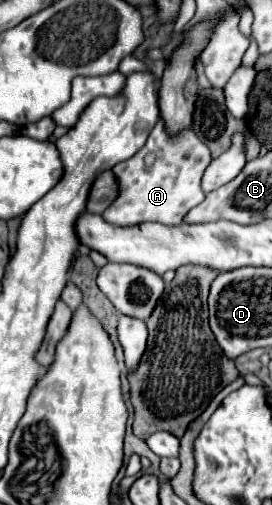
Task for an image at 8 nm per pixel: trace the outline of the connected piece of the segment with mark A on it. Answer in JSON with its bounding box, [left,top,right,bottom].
[104,119,210,225]

